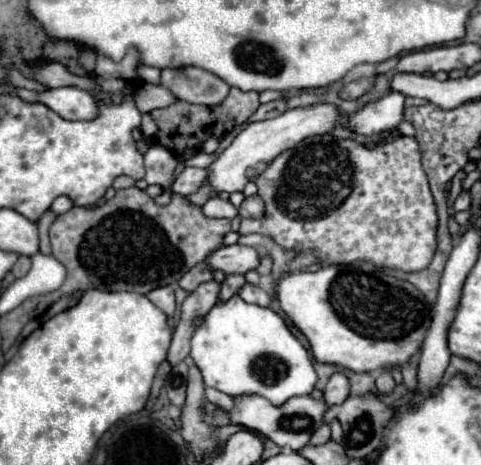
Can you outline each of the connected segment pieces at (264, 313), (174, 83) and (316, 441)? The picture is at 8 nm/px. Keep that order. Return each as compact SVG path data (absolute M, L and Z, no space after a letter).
M238 295L224 303L216 303L192 337L192 359L202 371L204 383L216 387L230 397L240 393L256 393L282 405L290 397L310 395L316 385L316 371L308 351L288 331L284 319L272 309L264 309L242 301Z
M198 67L162 69L160 85L166 87L176 99L198 105L218 105L230 91L226 81Z
M322 423L322 425L312 433L312 437L310 437L310 445L320 445L320 443L328 441L328 437L330 437L330 427L328 427L326 423Z

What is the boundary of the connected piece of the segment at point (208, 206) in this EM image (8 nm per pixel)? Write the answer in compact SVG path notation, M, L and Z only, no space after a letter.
M212 197L212 199L208 199L208 201L204 203L202 211L204 211L206 217L216 217L216 219L220 219L220 217L234 219L234 217L238 215L238 209L230 203L230 199L222 199L222 197Z

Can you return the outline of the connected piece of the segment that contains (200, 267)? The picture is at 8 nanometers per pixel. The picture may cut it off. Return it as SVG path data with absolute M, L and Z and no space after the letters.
M206 261L198 263L196 267L192 267L182 279L180 279L180 287L186 289L186 291L192 291L196 289L200 283L206 283L206 281L212 281L212 271L208 267Z

